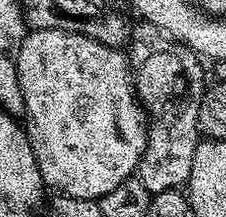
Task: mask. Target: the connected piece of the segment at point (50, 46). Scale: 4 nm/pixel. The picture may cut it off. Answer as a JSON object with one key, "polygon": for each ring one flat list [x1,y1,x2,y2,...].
{"polygon":[[64,30,27,31,18,55,20,90,24,90,25,127,38,159,42,183,51,193,98,201,108,190,137,173,146,149,148,120,136,102,132,69,125,51,109,48,87,36]]}

